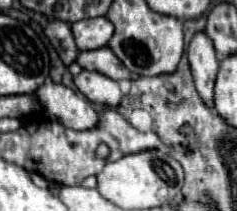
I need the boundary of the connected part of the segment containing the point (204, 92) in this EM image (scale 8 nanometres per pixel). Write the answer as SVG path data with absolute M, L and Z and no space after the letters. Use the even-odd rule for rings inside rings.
M196 33L188 47L188 61L192 67L192 77L196 91L208 107L214 107L214 81L218 73L218 55L206 33Z

